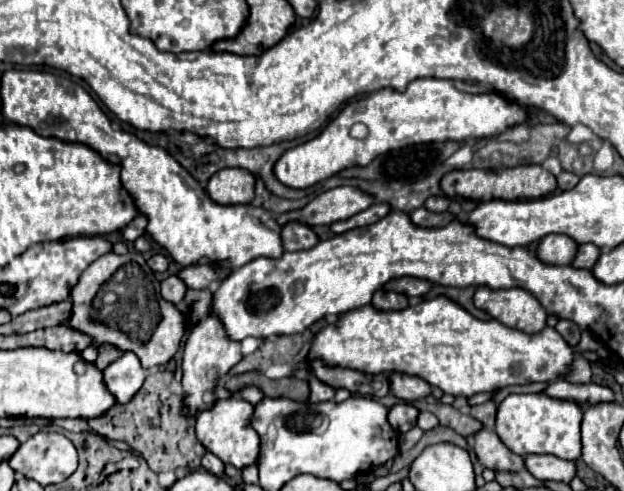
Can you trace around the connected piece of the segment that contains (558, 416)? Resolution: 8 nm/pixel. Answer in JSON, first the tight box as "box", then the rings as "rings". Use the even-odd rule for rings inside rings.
{"box":[497,394,583,460],"rings":[[[509,394],[497,410],[497,436],[507,448],[521,456],[553,454],[563,460],[581,456],[581,416],[583,410],[571,400],[557,400],[545,394]]]}

